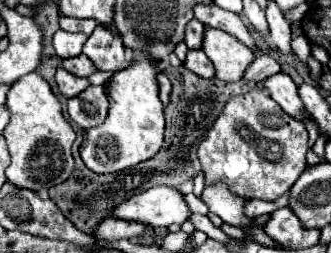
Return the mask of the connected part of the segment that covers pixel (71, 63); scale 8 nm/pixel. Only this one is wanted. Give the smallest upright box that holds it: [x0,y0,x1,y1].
[63,54,97,76]

